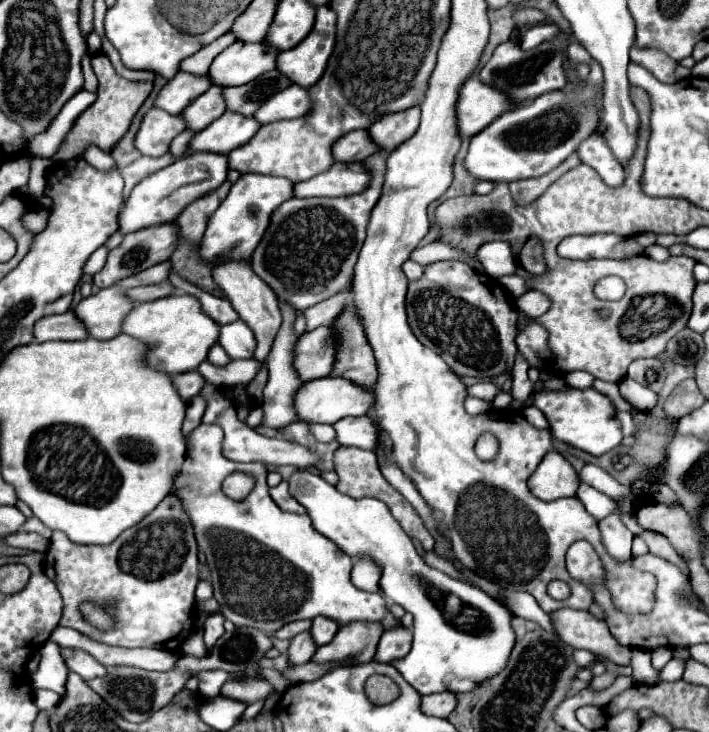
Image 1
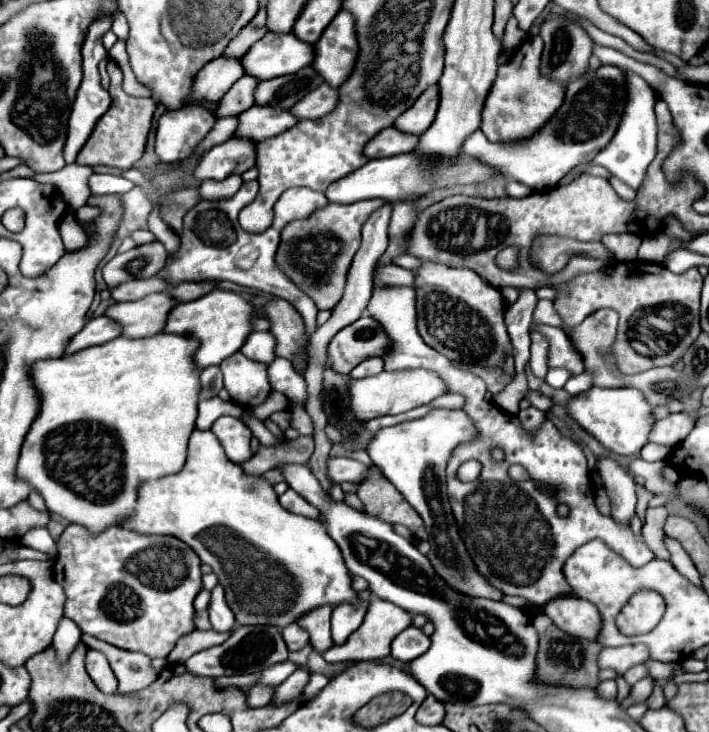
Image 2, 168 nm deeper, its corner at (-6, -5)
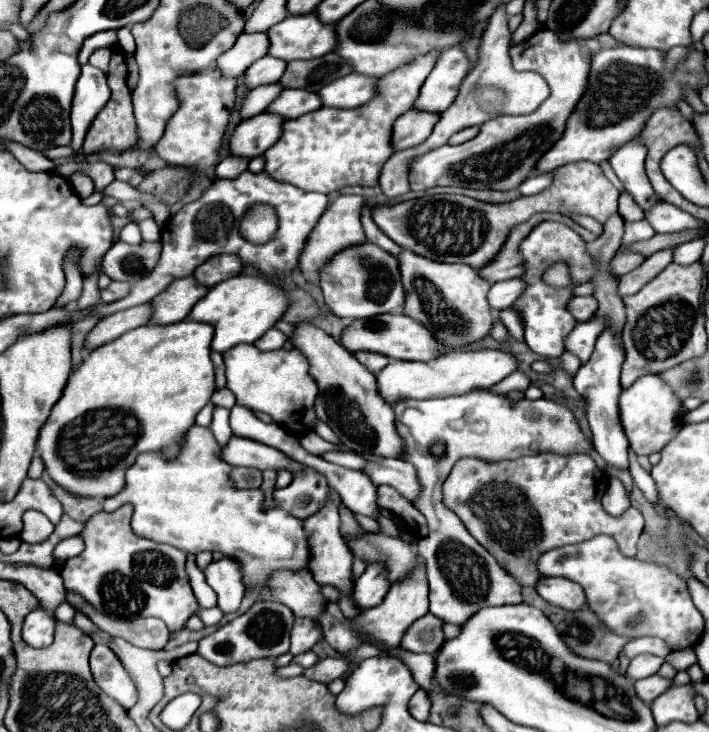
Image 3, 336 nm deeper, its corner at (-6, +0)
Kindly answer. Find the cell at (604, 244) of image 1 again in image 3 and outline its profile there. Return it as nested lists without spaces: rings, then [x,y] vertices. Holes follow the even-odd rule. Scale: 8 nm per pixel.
[[[533,214],[525,224],[519,224],[517,228],[513,228],[513,232],[509,234],[509,240],[505,242],[505,246],[501,248],[501,252],[495,256],[495,260],[491,260],[485,268],[477,270],[485,280],[489,280],[491,284],[499,282],[499,280],[507,280],[507,278],[519,278],[525,272],[525,260],[519,254],[519,244],[529,236],[529,232],[543,220],[553,220],[553,222],[561,222],[565,226],[569,226],[571,230],[575,230],[585,242],[593,242],[595,234],[591,234],[589,230],[585,230],[583,226],[579,226],[577,222],[573,222],[567,216],[559,216],[559,214]]]

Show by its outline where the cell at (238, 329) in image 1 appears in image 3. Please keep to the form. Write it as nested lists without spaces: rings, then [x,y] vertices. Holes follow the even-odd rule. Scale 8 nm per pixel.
[[[275,328],[267,330],[259,340],[255,340],[253,344],[259,348],[259,350],[279,350],[283,348],[283,344],[287,342],[287,336]]]

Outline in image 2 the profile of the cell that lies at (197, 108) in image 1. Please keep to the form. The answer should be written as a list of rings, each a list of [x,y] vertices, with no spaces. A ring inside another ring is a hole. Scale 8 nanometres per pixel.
[[[243,75],[229,91],[227,95],[221,99],[219,109],[217,109],[217,117],[229,117],[229,115],[239,115],[245,109],[253,107],[253,89],[257,89],[259,81],[257,77],[249,77]]]

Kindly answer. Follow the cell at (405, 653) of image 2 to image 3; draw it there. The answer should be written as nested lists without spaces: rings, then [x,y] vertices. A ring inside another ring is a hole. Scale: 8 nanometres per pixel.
[[[427,614],[419,620],[415,620],[415,624],[411,624],[401,640],[401,648],[407,652],[427,652],[427,654],[435,654],[437,648],[441,648],[441,640],[445,640],[443,632],[441,632],[441,620],[437,620],[433,614]]]

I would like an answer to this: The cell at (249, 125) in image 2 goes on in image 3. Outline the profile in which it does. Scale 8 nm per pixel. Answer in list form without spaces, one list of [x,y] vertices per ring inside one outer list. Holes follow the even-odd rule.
[[[283,90],[269,106],[265,112],[277,114],[283,120],[293,120],[299,118],[307,112],[313,112],[321,108],[321,102],[317,100],[317,94],[313,92],[293,92],[293,90]]]

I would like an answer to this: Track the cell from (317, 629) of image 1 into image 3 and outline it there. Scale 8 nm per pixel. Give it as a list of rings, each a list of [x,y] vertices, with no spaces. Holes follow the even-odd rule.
[[[367,568],[355,580],[351,598],[355,602],[355,608],[363,612],[367,608],[377,606],[383,600],[387,590],[389,590],[389,584],[385,584],[385,576],[381,576],[381,568]]]

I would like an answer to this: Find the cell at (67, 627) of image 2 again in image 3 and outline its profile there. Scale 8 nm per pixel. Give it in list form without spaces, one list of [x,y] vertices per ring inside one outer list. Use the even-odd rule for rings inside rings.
[[[63,602],[57,610],[55,610],[55,618],[61,620],[63,624],[73,624],[73,618],[75,618],[75,608],[69,604],[69,602]]]

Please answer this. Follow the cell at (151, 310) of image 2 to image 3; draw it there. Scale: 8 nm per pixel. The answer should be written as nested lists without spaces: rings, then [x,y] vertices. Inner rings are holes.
[[[193,276],[175,280],[165,292],[155,296],[151,304],[149,324],[173,324],[187,318],[193,304],[207,294],[207,288],[201,288]]]

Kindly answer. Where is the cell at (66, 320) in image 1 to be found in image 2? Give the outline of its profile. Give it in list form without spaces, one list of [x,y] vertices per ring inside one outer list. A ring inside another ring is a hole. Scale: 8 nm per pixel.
[[[93,317],[85,323],[83,331],[79,331],[67,345],[67,355],[73,355],[81,349],[103,345],[121,335],[121,325],[109,317]]]

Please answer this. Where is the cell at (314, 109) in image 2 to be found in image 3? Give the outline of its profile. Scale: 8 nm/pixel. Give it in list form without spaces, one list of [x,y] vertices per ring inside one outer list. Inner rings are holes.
[[[347,74],[343,78],[337,78],[329,84],[325,84],[325,88],[321,88],[317,94],[319,94],[323,106],[357,108],[357,106],[365,104],[367,100],[371,100],[371,96],[375,92],[373,84],[375,84],[375,78]]]

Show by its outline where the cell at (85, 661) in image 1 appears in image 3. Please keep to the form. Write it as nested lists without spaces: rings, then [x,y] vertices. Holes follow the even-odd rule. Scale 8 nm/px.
[[[97,644],[91,650],[91,672],[97,686],[111,698],[115,698],[125,710],[129,710],[137,702],[137,690],[129,680],[125,668],[113,654],[113,650],[105,644]]]

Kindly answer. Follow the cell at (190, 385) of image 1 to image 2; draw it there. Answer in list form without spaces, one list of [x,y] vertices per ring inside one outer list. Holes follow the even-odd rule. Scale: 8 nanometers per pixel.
[[[215,365],[211,367],[205,367],[201,371],[201,399],[211,399],[215,397],[221,389],[223,389],[223,375],[221,375],[221,369]]]

